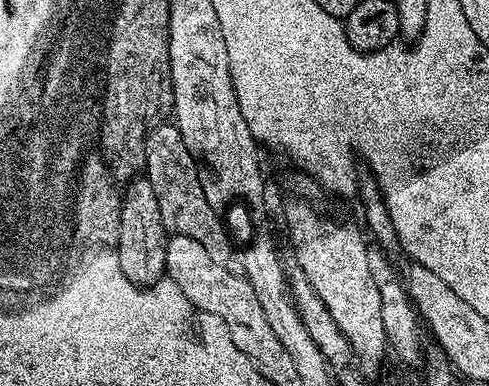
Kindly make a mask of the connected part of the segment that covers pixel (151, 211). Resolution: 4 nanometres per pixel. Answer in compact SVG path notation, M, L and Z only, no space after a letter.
M145 176L131 177L121 191L122 207L119 210L119 234L116 237L116 253L120 272L138 286L153 287L166 274L166 240L168 231L162 223L160 204L156 204L156 192Z

